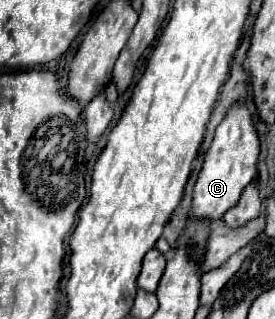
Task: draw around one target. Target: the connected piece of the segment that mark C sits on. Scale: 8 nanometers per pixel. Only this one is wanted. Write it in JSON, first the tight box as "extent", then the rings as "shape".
{"extent":[191,102,259,222],"shape":[[[239,102],[227,112],[225,120],[215,130],[213,144],[205,154],[203,168],[195,182],[191,216],[207,218],[211,222],[221,220],[223,214],[239,202],[245,186],[255,180],[257,158],[259,158],[259,136],[253,126],[253,112],[247,110],[245,102]]]}

